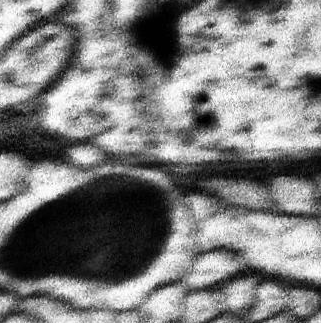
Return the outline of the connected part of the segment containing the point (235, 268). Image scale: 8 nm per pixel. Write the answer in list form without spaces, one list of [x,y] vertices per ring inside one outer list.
[[[211,250],[200,254],[188,274],[188,286],[196,290],[214,288],[234,274],[246,270],[248,264],[233,250]]]

